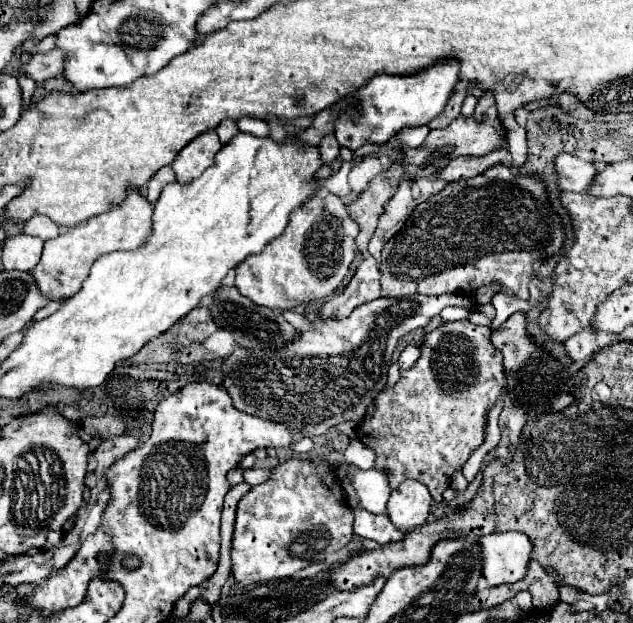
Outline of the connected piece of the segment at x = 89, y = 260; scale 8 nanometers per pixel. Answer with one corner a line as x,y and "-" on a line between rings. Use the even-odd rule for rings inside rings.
127,188
127,194
123,202
111,204
111,208
103,214
97,214
73,228
69,228
65,234
47,240
43,248
43,256
39,264
31,270
35,276
35,282
39,282
39,288
43,294
51,296
53,300
69,298
75,292
79,292
81,284
89,276
91,264
109,252
115,250
137,250
147,244
151,230
153,230
153,204
147,200
143,190
139,188
-
57,284
57,286
55,286

